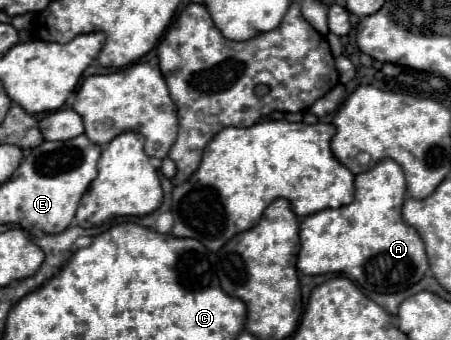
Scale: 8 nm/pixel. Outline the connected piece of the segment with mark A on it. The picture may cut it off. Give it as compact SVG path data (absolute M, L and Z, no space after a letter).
M382 159L372 169L358 173L354 187L356 193L350 205L324 209L302 219L296 267L304 275L344 273L366 291L406 291L428 271L428 257L418 231L402 219L406 199L402 167L392 159Z

